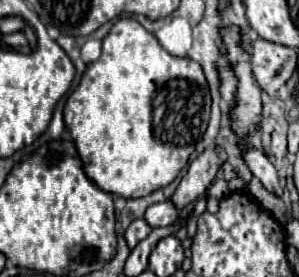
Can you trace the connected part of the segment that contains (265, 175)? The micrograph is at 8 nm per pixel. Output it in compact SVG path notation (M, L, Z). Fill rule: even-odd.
M251 149L249 153L245 153L245 161L251 169L251 173L263 183L263 187L273 193L273 195L283 195L283 187L279 185L279 179L277 179L277 171L275 167L271 165L271 161L257 149Z

